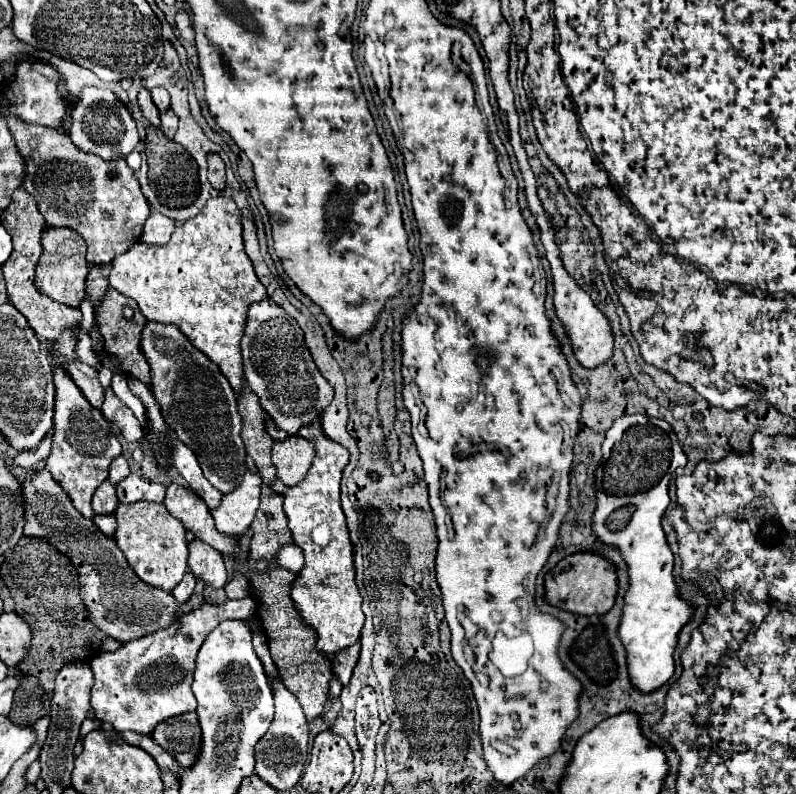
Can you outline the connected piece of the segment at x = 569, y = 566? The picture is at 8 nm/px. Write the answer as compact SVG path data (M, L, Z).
M575 552L563 558L545 576L545 598L549 604L575 614L605 614L613 608L617 598L617 568L611 560L597 552Z

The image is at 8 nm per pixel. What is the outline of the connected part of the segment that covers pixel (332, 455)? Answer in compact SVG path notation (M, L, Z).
M313 420L313 424L301 428L299 436L313 442L315 460L309 474L297 486L285 488L283 492L283 510L289 520L289 530L295 544L305 554L305 566L297 574L291 598L303 620L315 628L319 636L317 648L331 658L335 652L359 640L365 620L361 612L361 596L355 584L353 544L349 540L345 514L339 502L339 482L341 472L349 462L349 452L323 434L319 420Z

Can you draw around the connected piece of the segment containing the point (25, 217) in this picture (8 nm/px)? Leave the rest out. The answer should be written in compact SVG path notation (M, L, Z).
M15 190L13 192L13 202L9 204L9 208L5 208L5 212L1 214L1 224L7 228L7 232L13 238L13 252L9 256L9 260L1 266L3 274L5 274L5 282L7 282L7 294L9 294L9 302L13 306L17 306L23 316L27 318L29 326L35 330L37 336L47 338L47 340L55 340L61 332L67 332L69 328L73 328L73 334L77 336L77 360L81 360L83 364L89 364L93 368L99 368L99 358L93 352L91 346L91 338L87 332L81 332L79 324L81 324L81 312L77 308L69 308L65 304L59 304L55 300L49 300L47 296L41 296L37 292L37 288L33 286L33 278L35 278L35 266L39 262L41 256L41 232L45 228L45 220L41 216L41 212L37 210L35 200L25 192L25 190Z

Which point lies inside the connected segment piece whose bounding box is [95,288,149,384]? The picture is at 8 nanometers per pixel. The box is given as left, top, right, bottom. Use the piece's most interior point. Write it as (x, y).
(121, 336)

